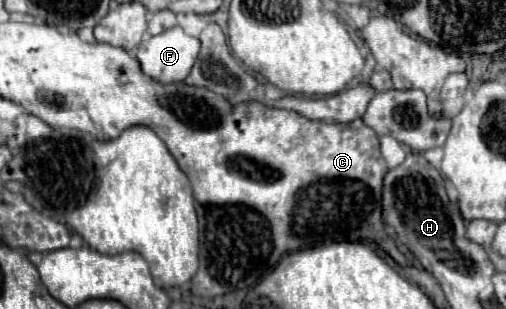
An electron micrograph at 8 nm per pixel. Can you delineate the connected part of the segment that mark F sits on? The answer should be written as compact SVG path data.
M175 26L141 42L135 58L149 78L161 84L173 84L187 78L199 54L199 46L197 38L187 36Z

